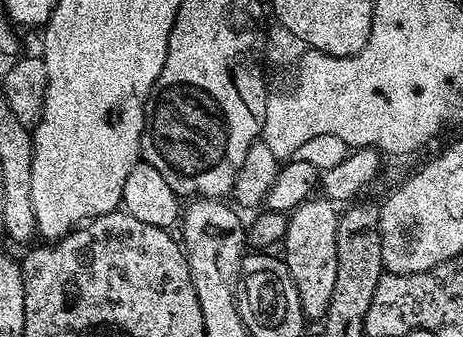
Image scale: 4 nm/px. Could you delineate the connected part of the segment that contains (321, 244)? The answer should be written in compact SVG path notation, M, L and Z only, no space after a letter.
M312 198L287 216L287 232L281 241L282 255L297 286L303 315L308 321L322 321L333 298L333 285L337 282L337 226L340 215L340 209L332 201Z

